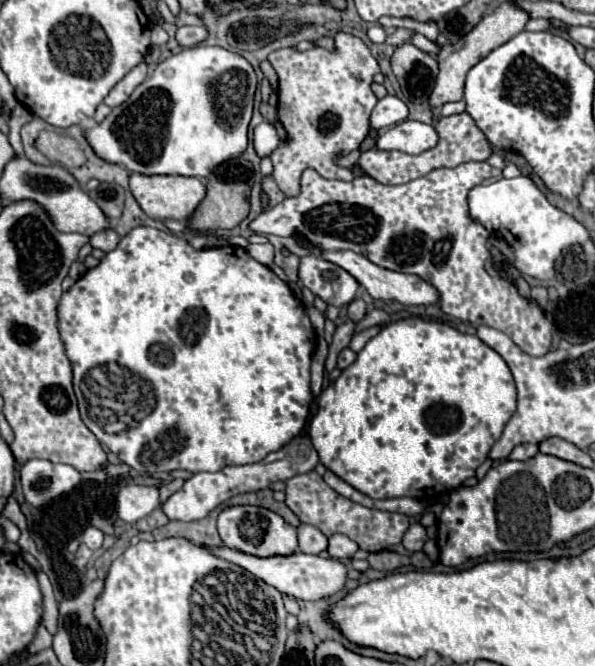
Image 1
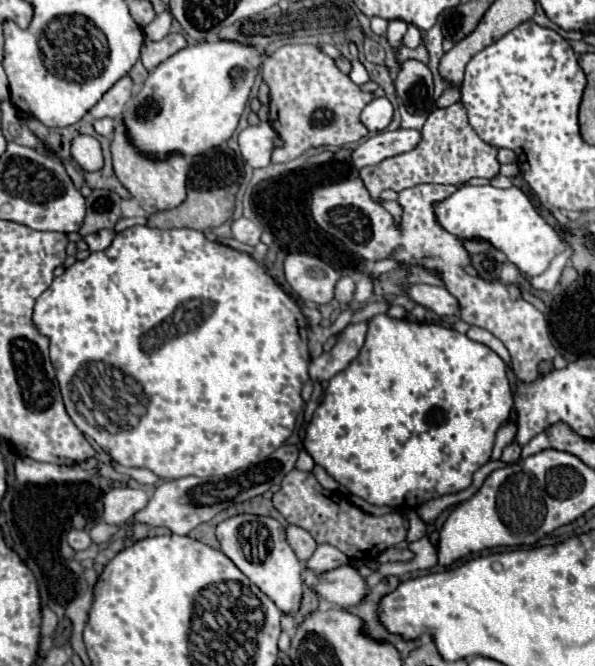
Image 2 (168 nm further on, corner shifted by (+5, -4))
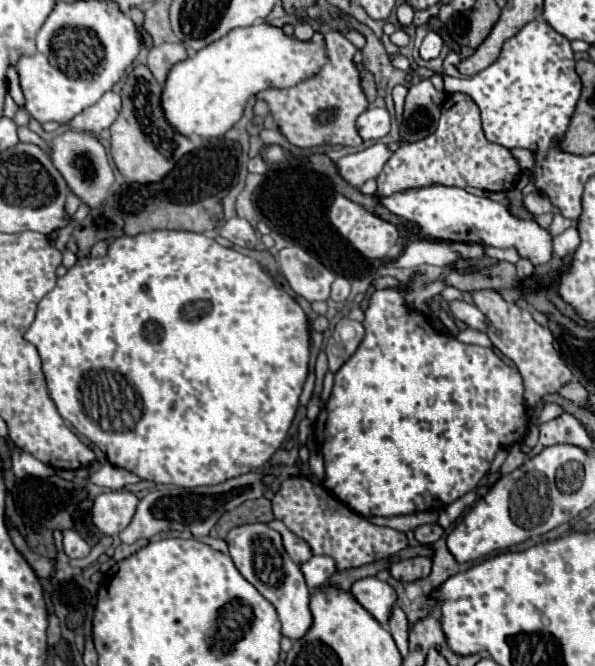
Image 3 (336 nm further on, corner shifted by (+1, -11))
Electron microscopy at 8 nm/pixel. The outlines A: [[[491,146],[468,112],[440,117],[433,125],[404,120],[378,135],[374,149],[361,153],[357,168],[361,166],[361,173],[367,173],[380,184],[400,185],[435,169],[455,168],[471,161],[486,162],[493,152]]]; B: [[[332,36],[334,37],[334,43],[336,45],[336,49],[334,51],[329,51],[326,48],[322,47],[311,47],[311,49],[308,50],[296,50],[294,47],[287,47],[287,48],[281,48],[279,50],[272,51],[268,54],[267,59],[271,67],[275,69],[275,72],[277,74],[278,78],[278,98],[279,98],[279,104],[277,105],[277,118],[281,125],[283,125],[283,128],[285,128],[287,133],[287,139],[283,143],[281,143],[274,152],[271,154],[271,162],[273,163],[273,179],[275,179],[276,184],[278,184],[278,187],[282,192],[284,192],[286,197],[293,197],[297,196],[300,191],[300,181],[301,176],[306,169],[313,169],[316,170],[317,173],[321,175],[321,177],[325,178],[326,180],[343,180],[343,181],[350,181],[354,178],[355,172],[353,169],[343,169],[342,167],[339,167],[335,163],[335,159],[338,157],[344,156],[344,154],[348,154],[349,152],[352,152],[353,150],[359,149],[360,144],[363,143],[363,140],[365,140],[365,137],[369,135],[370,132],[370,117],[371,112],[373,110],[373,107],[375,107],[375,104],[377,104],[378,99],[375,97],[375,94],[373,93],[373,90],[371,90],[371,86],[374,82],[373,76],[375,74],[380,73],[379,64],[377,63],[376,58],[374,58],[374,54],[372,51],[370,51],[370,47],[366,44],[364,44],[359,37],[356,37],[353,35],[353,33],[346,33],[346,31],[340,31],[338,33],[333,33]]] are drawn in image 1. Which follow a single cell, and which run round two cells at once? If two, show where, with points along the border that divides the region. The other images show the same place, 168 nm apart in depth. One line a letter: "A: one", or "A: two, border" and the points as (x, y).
A: two, border (431, 125), (436, 131), (436, 143), (421, 153), (411, 154), (397, 149), (374, 149)
B: one

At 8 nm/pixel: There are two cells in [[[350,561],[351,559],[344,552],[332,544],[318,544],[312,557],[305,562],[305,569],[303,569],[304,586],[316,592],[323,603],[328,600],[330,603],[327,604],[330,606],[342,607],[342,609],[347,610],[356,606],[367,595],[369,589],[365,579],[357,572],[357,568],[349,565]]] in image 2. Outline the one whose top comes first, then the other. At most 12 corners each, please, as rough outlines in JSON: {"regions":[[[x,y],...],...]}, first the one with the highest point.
{"regions":[[[318,544],[305,567],[316,574],[350,564],[332,544]],[[349,564],[321,574],[305,567],[303,583],[323,603],[347,610],[369,592]]]}

